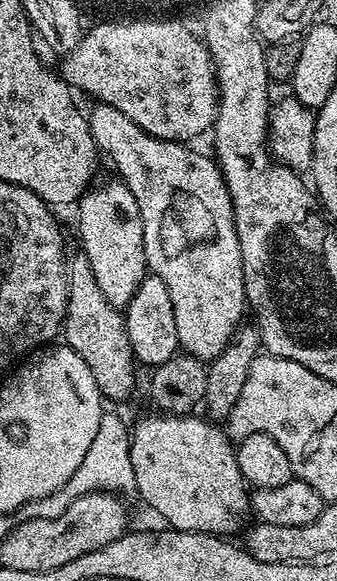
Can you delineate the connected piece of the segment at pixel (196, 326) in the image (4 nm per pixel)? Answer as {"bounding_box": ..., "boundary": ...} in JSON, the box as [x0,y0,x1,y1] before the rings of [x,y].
{"bounding_box":[86,103,247,363],"boundary":[[[102,103],[92,104],[90,113],[86,114],[87,126],[93,135],[93,143],[95,148],[99,150],[104,158],[107,157],[115,164],[118,180],[123,181],[133,195],[133,199],[137,203],[137,207],[141,211],[141,223],[143,224],[143,238],[145,239],[145,255],[147,256],[147,268],[154,276],[161,279],[161,283],[165,283],[165,287],[169,287],[169,299],[173,299],[173,319],[177,319],[177,339],[179,340],[179,348],[182,352],[190,353],[193,357],[198,357],[204,363],[212,362],[215,357],[221,355],[226,349],[226,345],[230,343],[232,337],[237,330],[237,322],[239,312],[244,312],[247,305],[247,296],[245,295],[245,287],[243,286],[243,264],[241,263],[241,247],[237,243],[237,231],[235,230],[235,216],[233,215],[233,203],[231,196],[227,190],[227,184],[223,178],[223,172],[219,169],[218,164],[210,156],[207,157],[203,153],[198,153],[195,149],[190,149],[190,144],[182,141],[166,141],[160,137],[149,135],[141,127],[137,127],[137,123],[133,123],[133,119],[129,119],[129,115],[121,115],[121,111],[117,111],[117,107],[109,107]]]}

